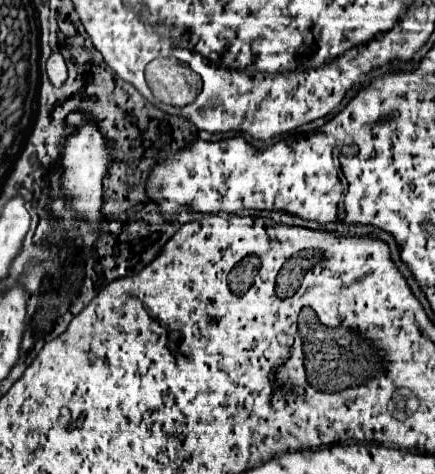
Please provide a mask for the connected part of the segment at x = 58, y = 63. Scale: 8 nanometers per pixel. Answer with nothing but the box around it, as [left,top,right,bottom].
[47,52,67,86]

